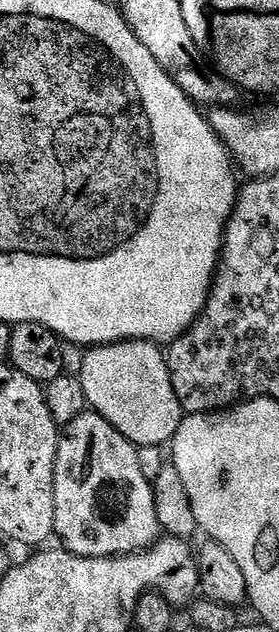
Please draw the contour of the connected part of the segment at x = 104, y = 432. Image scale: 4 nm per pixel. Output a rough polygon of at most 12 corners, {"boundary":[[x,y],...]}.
{"boundary":[[94,412],[53,454],[55,528],[78,558],[160,541],[140,451]]}

